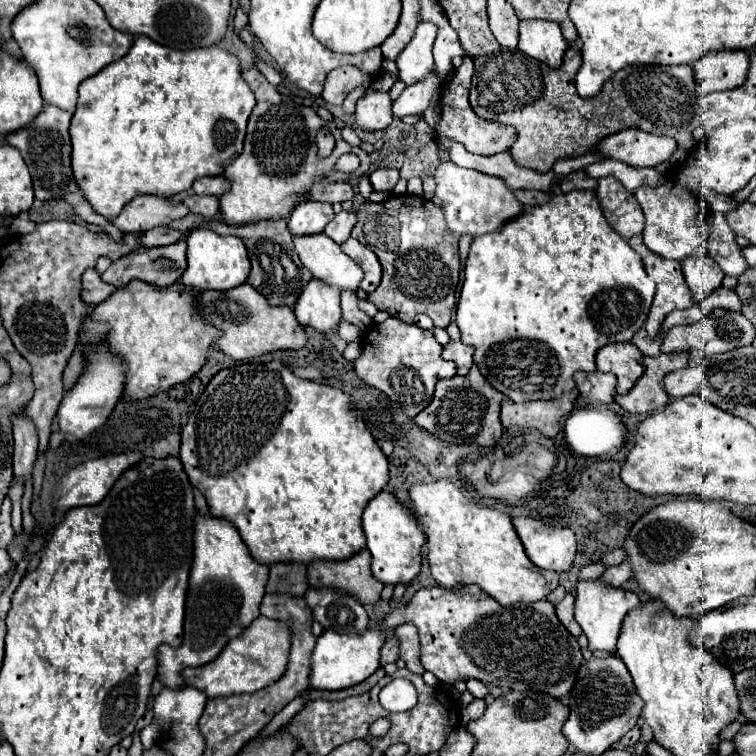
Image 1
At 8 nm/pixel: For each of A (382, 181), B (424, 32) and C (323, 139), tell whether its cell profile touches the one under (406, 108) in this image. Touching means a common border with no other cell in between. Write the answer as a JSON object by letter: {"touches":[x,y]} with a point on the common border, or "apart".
{"A":"apart","B":{"touches":[420,80]},"C":"apart"}

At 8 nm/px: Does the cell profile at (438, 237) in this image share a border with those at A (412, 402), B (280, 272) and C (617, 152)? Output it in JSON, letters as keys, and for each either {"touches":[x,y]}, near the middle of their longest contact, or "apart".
{"A":{"touches":[402,320]},"B":"apart","C":"apart"}

